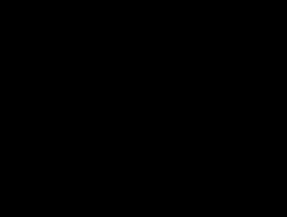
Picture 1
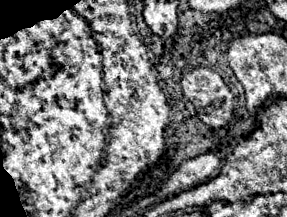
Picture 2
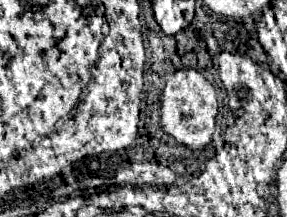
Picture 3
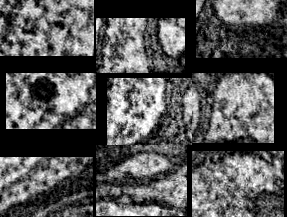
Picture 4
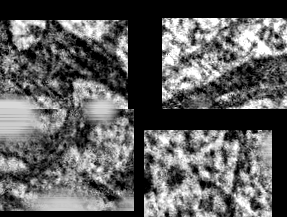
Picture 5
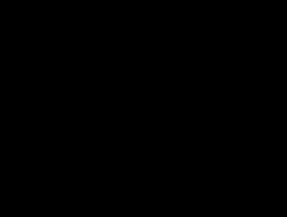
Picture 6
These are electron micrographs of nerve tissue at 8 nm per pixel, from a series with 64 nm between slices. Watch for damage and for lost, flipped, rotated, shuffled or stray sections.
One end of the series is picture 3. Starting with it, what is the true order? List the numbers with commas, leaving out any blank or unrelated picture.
3, 5, 2, 4

